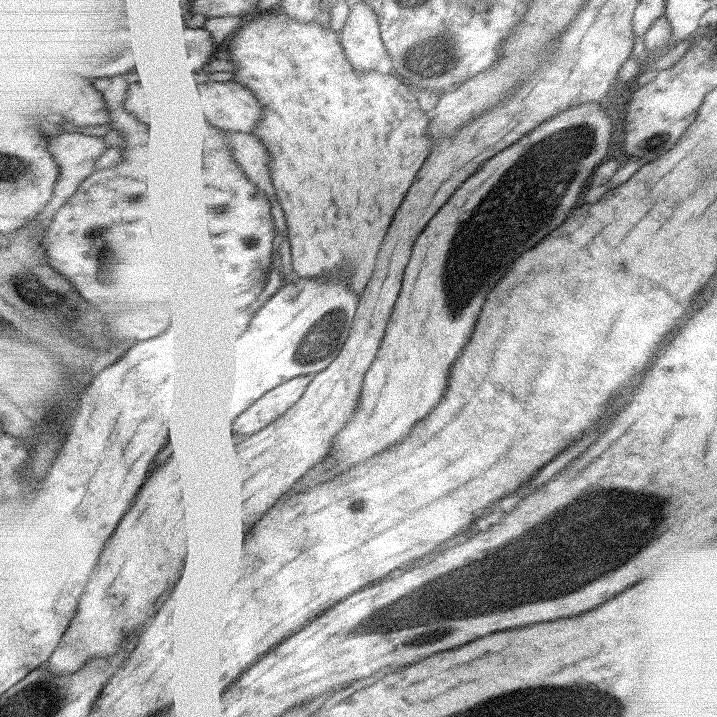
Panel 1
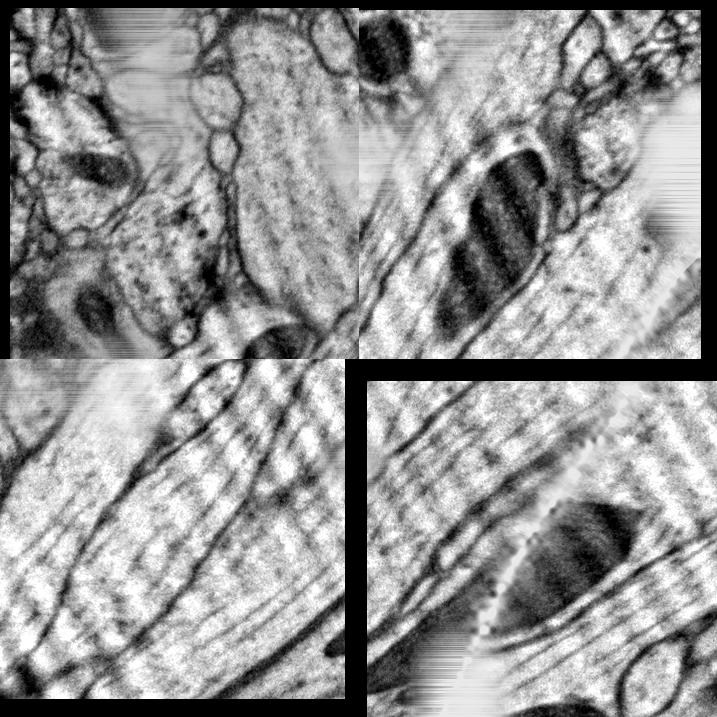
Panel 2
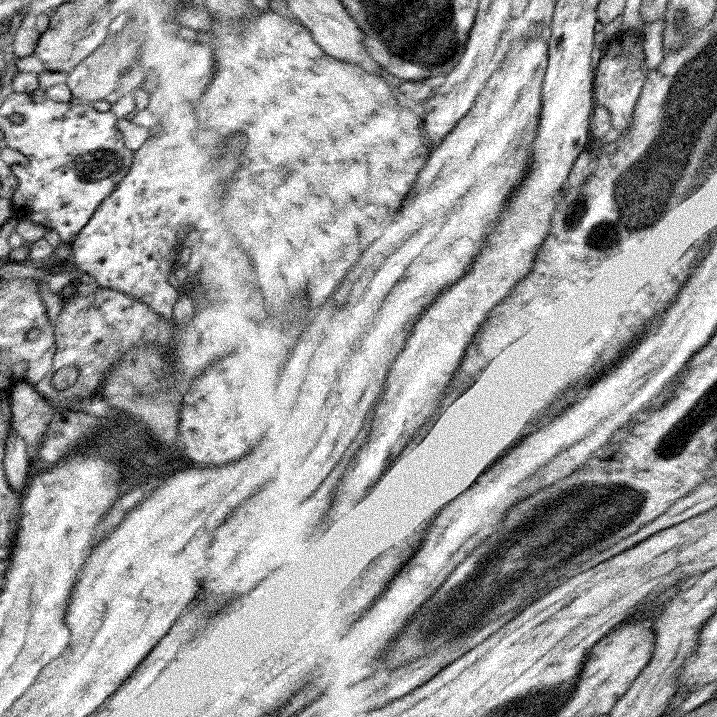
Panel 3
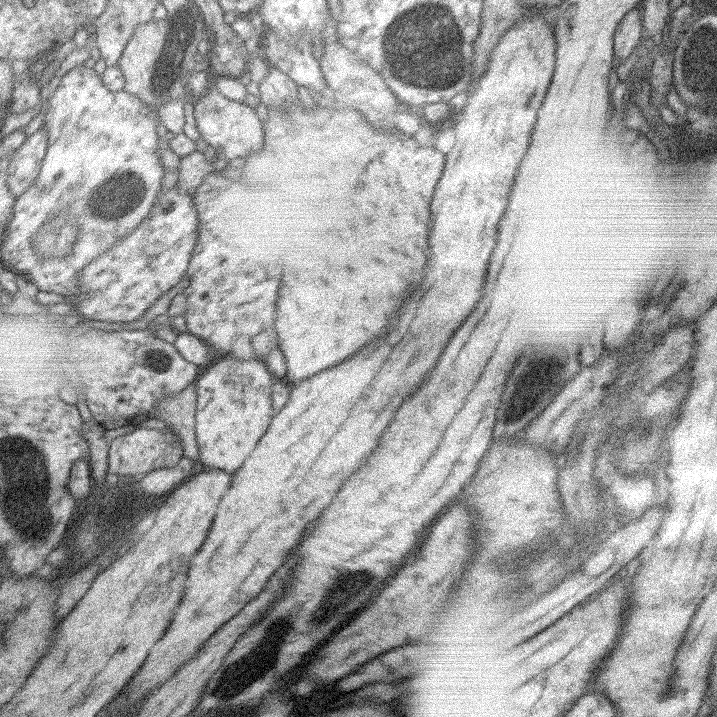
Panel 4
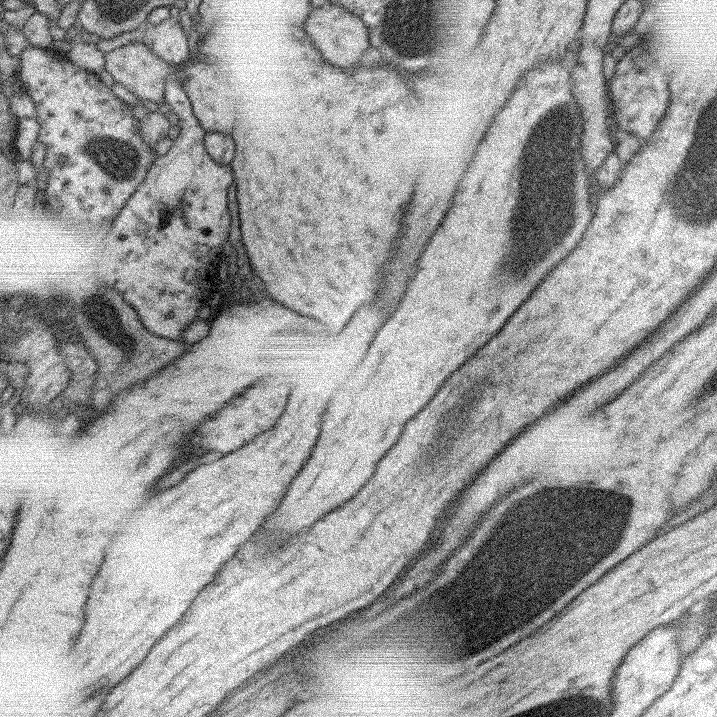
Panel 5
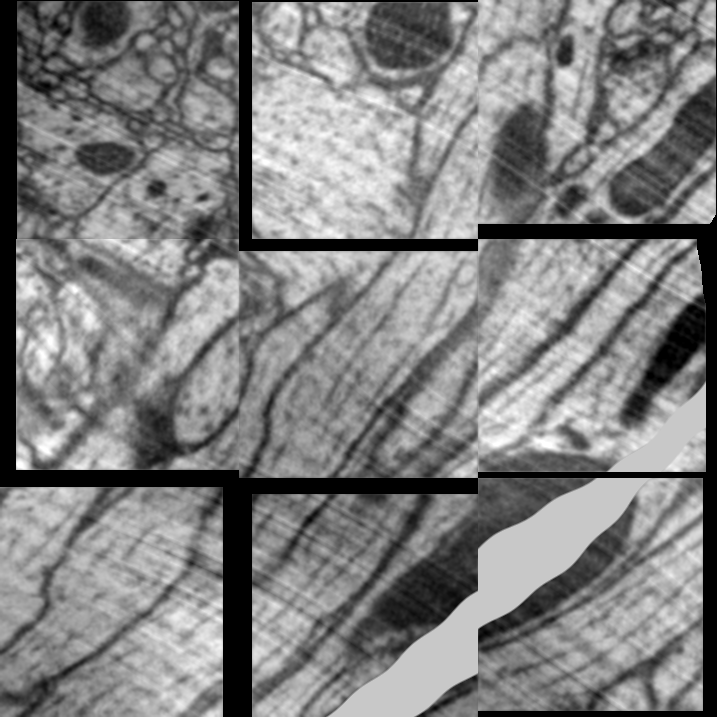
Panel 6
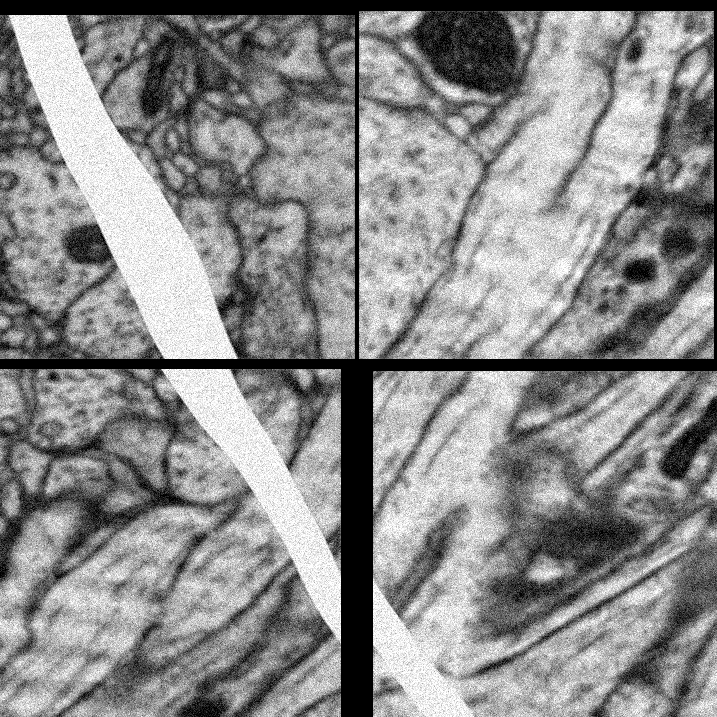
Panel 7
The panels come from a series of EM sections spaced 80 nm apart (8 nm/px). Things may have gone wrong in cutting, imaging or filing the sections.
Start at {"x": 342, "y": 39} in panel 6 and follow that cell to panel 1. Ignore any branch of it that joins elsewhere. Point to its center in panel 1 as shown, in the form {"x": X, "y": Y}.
{"x": 362, "y": 41}

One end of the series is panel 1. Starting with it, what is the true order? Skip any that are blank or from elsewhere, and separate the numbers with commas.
1, 2, 5, 6, 3, 7, 4

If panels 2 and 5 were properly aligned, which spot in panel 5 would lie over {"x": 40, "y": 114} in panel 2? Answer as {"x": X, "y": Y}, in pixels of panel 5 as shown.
{"x": 40, "y": 85}

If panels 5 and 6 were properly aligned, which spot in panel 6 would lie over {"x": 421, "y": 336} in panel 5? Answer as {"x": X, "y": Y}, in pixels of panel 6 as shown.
{"x": 400, "y": 308}

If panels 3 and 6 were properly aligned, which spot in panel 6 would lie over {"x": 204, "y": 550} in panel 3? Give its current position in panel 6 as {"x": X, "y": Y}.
{"x": 174, "y": 544}

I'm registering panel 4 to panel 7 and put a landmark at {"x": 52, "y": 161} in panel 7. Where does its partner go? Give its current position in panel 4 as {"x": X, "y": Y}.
{"x": 108, "y": 88}

